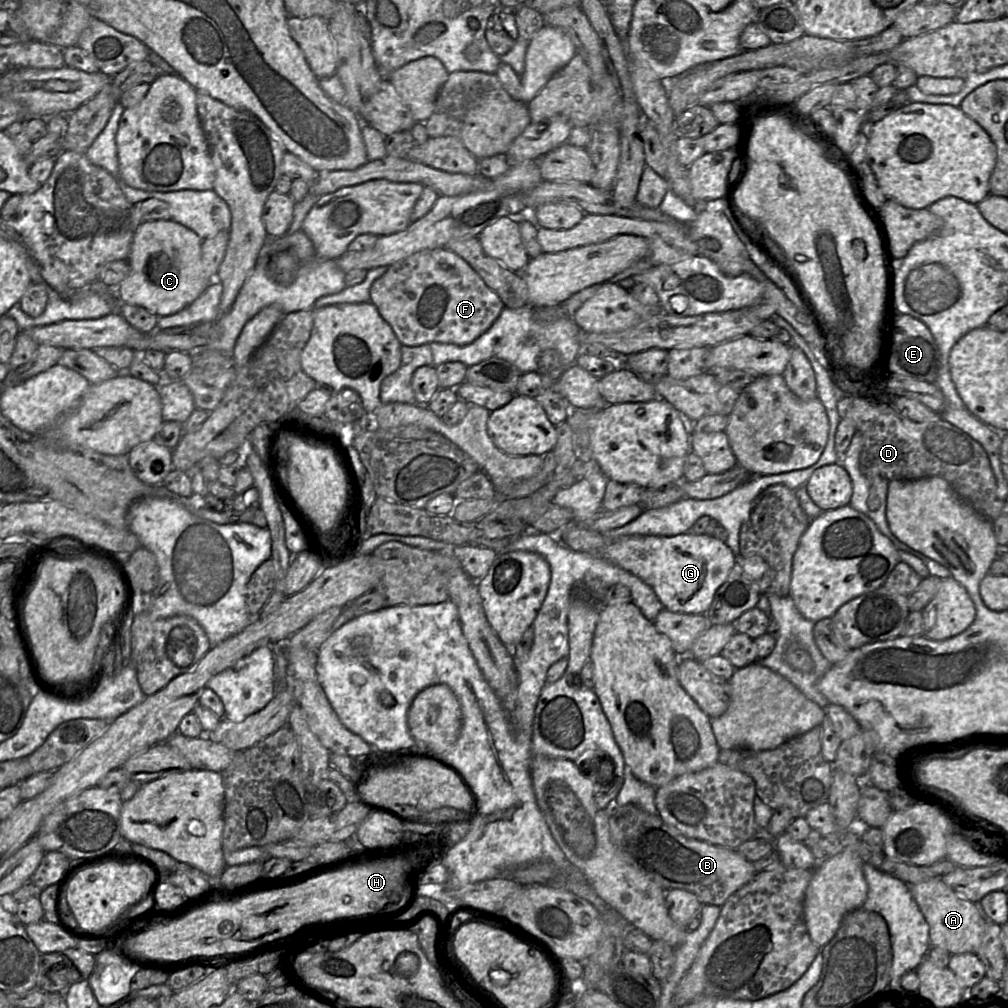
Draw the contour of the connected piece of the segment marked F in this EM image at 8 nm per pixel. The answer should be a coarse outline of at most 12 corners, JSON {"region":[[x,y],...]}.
{"region":[[447,247],[389,266],[370,301],[405,346],[470,344],[505,308]]}

